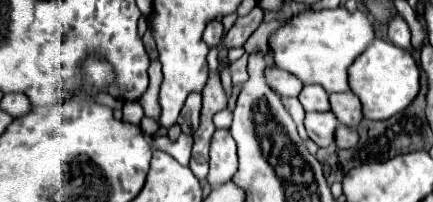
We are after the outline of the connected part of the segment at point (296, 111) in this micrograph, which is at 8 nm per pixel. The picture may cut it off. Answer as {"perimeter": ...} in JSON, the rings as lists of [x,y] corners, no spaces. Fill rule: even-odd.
{"perimeter":[[[297,97],[288,98],[286,100],[286,103],[287,103],[288,111],[297,125],[297,130],[299,135],[303,139],[308,139],[308,135],[303,124],[305,117],[305,110],[303,109],[298,98]]]}

